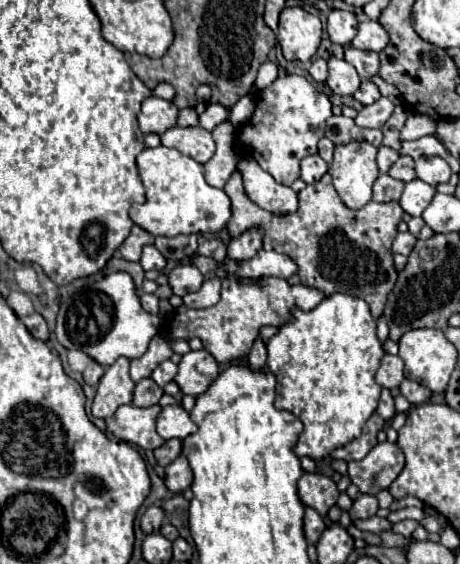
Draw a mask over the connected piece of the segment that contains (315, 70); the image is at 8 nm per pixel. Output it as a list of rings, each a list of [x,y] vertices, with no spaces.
[[[317,58],[311,66],[309,66],[309,74],[313,76],[315,82],[325,82],[327,80],[327,62],[323,58]]]

